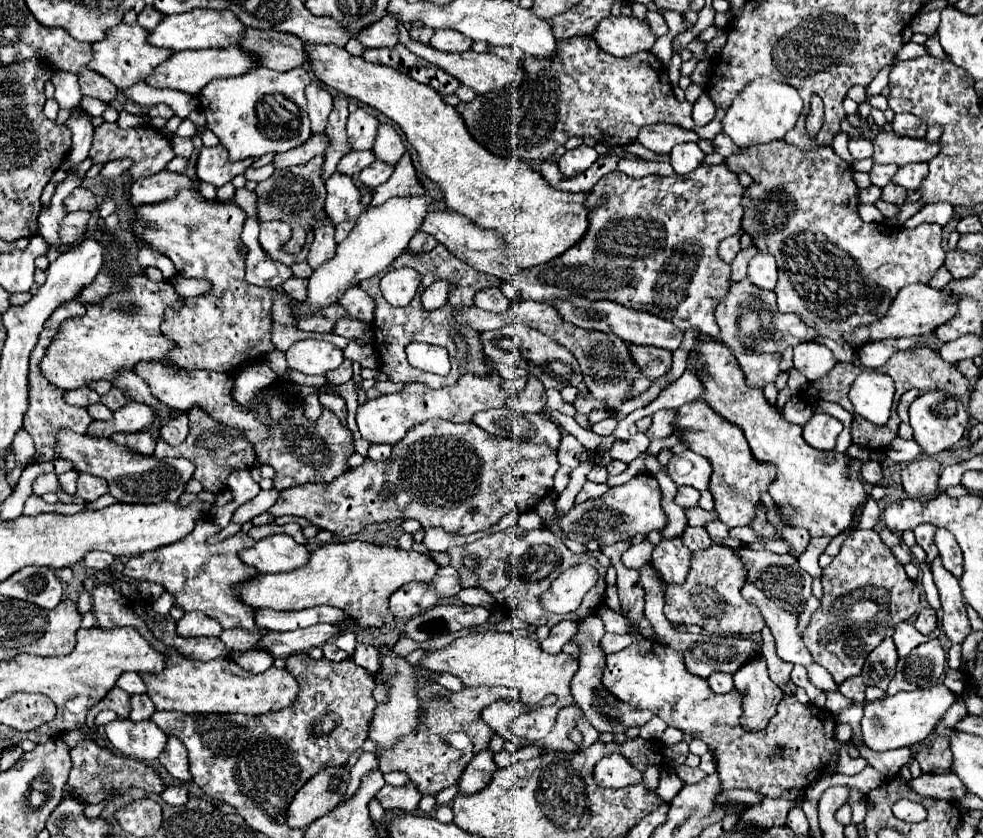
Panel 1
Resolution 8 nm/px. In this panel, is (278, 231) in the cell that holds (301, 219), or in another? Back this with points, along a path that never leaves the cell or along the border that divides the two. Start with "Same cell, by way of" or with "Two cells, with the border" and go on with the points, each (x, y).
Two cells, with the border (260, 222), (283, 221), (292, 225), (290, 238), (286, 239), (286, 243), (282, 243), (282, 253), (300, 253), (306, 244)

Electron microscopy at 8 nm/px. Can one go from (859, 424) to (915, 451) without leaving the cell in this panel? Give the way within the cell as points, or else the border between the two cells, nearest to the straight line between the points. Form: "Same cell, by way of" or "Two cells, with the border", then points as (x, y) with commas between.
Two cells, with the border (884, 451), (886, 447), (896, 437), (898, 437)

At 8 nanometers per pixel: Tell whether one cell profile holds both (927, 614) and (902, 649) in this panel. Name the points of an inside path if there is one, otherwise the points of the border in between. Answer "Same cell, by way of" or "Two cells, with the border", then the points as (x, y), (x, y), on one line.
Two cells, with the border (913, 624), (913, 626), (915, 626), (915, 628), (919, 632), (921, 632), (921, 634), (924, 635), (932, 634), (935, 631), (936, 627), (939, 625)

